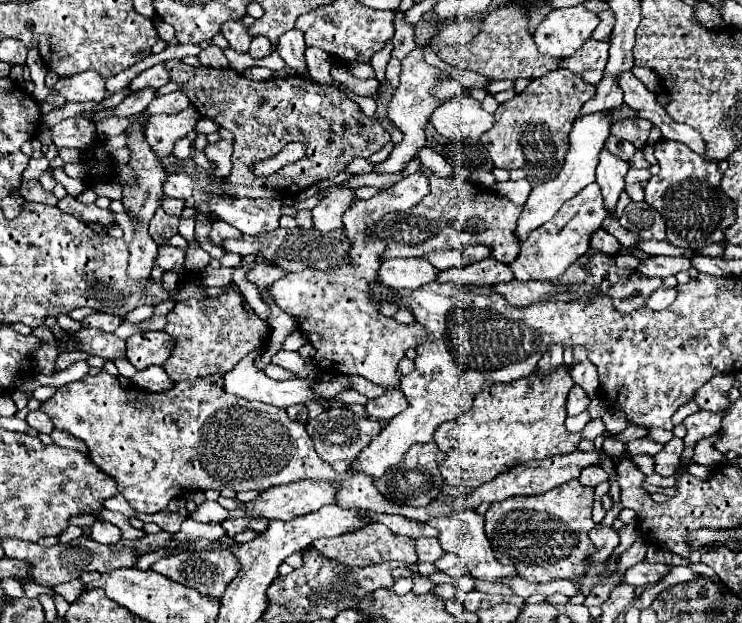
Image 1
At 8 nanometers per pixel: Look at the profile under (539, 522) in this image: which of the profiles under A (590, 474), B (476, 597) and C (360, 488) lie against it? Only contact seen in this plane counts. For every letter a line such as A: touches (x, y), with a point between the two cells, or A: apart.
A: touches (583, 484)
B: apart
C: touches (535, 494)

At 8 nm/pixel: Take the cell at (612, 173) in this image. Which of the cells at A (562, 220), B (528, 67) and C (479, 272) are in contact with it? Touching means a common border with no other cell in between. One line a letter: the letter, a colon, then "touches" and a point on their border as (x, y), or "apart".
A: touches (602, 197)
B: apart
C: apart

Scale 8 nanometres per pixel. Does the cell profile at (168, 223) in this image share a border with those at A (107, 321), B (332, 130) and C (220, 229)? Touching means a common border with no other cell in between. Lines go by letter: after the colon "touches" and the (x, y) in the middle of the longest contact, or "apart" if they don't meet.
A: apart
B: apart
C: apart

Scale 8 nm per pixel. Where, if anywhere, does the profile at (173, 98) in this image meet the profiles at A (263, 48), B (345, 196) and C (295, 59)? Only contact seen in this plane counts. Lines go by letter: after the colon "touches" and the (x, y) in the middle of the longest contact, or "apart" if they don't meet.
A: apart
B: apart
C: apart

